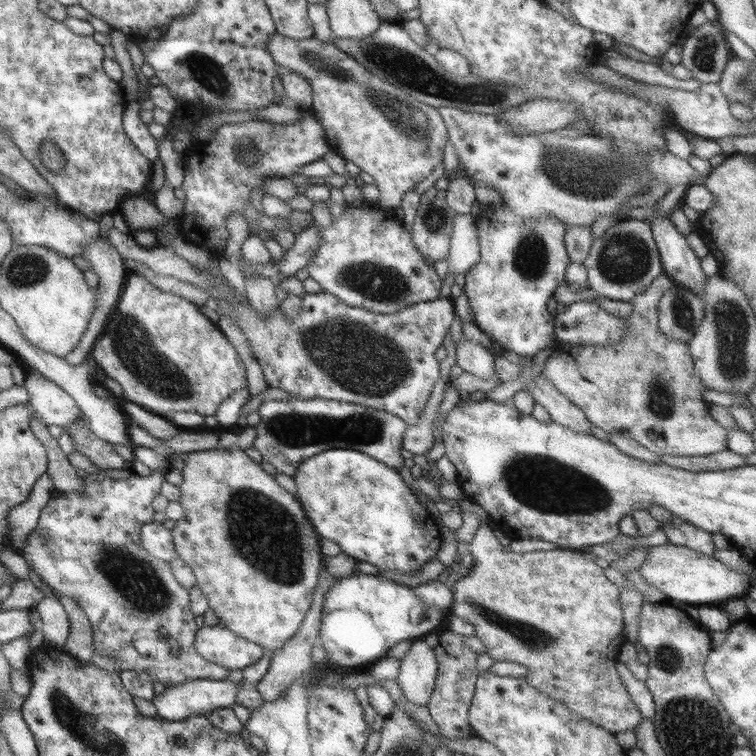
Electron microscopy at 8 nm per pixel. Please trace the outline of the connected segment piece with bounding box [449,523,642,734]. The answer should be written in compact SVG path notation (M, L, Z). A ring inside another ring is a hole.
M491 523L478 527L470 543L469 553L471 553L474 562L472 569L463 572L462 577L453 584L454 602L449 612L454 616L463 618L476 627L476 636L484 642L488 657L496 661L518 662L518 664L526 666L526 668L528 668L528 675L524 678L529 682L528 686L532 686L534 690L538 690L538 692L542 692L542 694L554 698L556 702L562 702L564 706L568 706L568 708L576 714L590 719L594 724L614 734L624 732L625 730L633 730L635 732L635 728L640 722L642 715L636 704L632 701L630 694L623 686L622 681L620 681L620 676L616 670L616 664L619 661L620 646L626 643L623 608L619 597L622 590L605 575L604 569L596 565L596 561L586 558L584 551L581 552L557 547L554 550L548 551L541 550L526 553L506 552L498 541L498 538L494 535L494 527Z

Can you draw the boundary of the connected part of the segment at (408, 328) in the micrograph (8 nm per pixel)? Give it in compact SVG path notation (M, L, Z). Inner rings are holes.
M195 269L210 280L210 288L216 298L232 303L239 310L236 324L250 342L269 387L290 391L296 401L301 398L327 398L351 402L395 414L408 427L416 427L420 423L440 374L440 362L434 357L434 352L444 344L456 316L452 299L439 297L434 301L418 302L394 314L380 314L347 305L332 294L321 291L318 294L303 293L301 313L294 318L288 318L279 308L267 316L259 316L250 308L248 298L240 300L224 278Z

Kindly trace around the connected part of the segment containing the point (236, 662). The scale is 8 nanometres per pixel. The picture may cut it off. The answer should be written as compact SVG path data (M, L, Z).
M222 622L216 626L202 626L196 633L194 648L207 662L232 671L242 671L266 654L264 648L234 634Z

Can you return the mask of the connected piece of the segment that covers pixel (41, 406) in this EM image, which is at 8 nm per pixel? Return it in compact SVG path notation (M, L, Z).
M29 368L26 371L23 386L28 391L28 403L33 408L33 416L44 422L44 425L66 428L82 417L75 400L37 370Z

